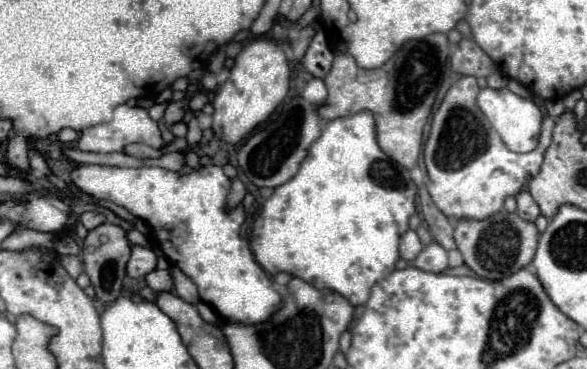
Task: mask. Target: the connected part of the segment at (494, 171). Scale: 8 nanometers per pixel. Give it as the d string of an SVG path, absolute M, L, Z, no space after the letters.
M463 75L461 79L457 79L451 89L447 91L445 99L441 101L439 109L435 111L433 115L433 123L431 123L431 135L425 143L425 151L423 151L423 157L425 157L425 167L427 167L427 173L429 173L429 183L427 183L427 189L429 189L429 195L433 197L435 205L447 215L447 217L455 217L455 219L461 219L461 217L489 217L493 213L499 213L503 209L503 201L505 197L509 195L517 195L523 185L535 177L539 173L539 167L541 167L541 161L543 161L543 155L547 151L547 147L551 145L551 133L553 133L553 127L555 127L555 121L553 119L545 119L543 121L543 127L541 127L541 137L539 137L539 145L529 151L529 153L515 153L515 151L509 151L505 147L505 143L501 141L499 133L491 127L491 123L487 121L487 117L481 113L481 109L477 107L477 95L479 95L479 85L477 85L477 77L469 77L469 75Z

